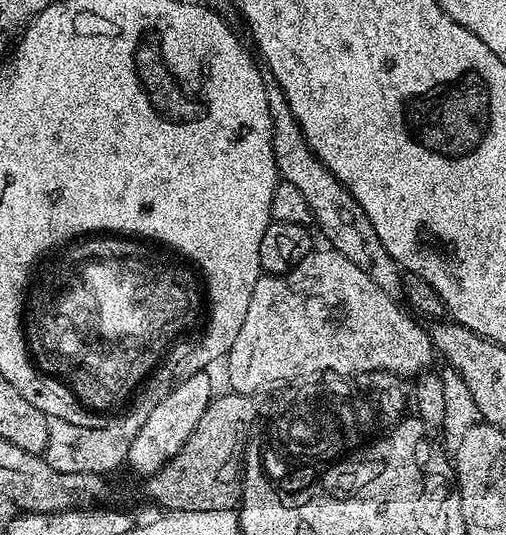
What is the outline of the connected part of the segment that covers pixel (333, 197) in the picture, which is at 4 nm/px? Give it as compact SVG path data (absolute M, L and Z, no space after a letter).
M273 87L269 89L269 110L273 124L273 154L277 164L280 180L292 183L303 199L307 199L307 207L311 207L313 221L321 228L328 244L336 249L359 271L363 271L384 293L397 295L403 289L403 270L397 260L390 255L387 247L375 235L375 227L371 227L371 219L359 207L357 200L347 191L343 183L330 171L311 151L295 115L291 115L291 107L283 95L283 91Z

